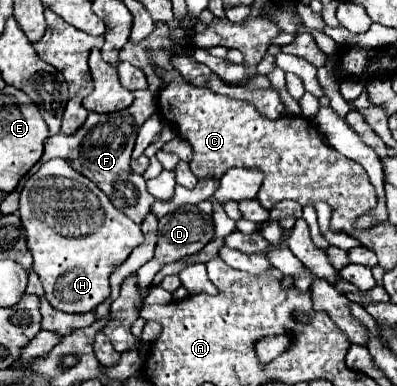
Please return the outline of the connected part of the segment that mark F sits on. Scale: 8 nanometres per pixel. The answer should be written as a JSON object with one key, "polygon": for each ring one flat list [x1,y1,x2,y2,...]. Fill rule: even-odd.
{"polygon":[[149,88,145,90,137,90,135,92,135,100,129,108,121,110,121,118,119,114,97,114,97,112,89,112,85,124,73,134,73,136,65,136,65,134,55,134,49,136,45,142,45,160,51,158,65,158,69,162,81,162,81,164,71,164,77,172,81,172,83,176,87,176,91,182,95,182,111,200,111,204,121,210,125,216,129,216,133,222,141,224,141,220,147,216,151,204,155,202,155,198,147,192,145,188,145,180,143,176,137,176,131,172,131,152,133,152,133,144,137,138,137,132,141,128,141,124,153,114,157,112,157,94,153,94],[101,128,111,128,109,136,101,136]]}

